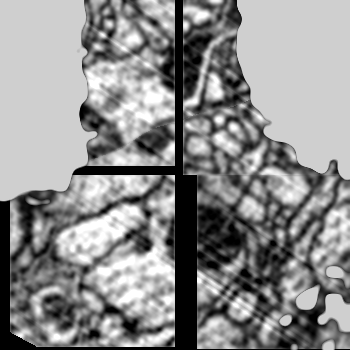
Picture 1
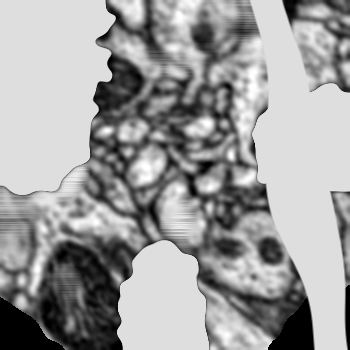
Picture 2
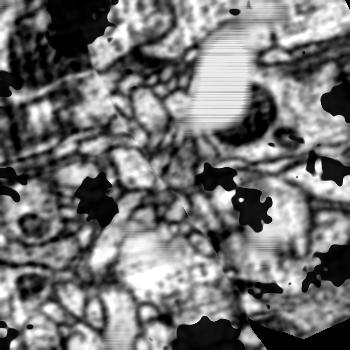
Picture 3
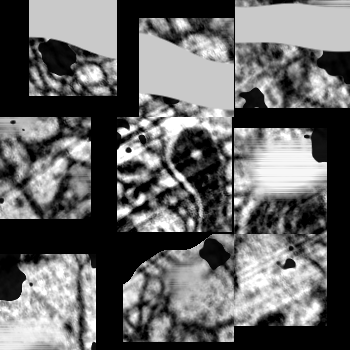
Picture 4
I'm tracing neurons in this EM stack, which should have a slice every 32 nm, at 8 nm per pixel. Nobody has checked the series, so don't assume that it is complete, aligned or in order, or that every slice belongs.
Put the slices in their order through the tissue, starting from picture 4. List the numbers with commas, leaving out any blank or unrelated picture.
4, 1, 2, 3

